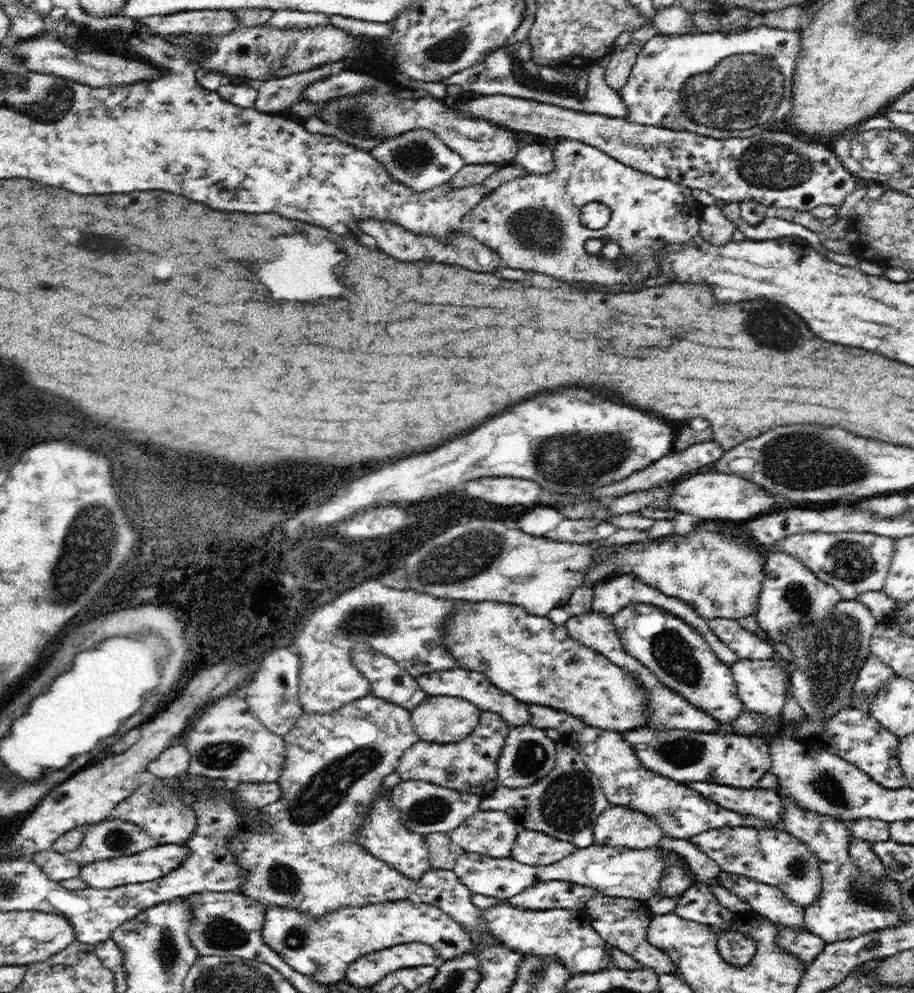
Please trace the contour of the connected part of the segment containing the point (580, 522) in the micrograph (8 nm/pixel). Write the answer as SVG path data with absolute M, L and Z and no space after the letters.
M564 519L549 533L545 534L548 539L559 539L562 542L599 542L608 538L610 534L618 531L616 525L600 519Z

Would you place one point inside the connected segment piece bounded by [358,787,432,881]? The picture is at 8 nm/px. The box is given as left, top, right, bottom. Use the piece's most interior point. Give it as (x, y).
(383, 835)

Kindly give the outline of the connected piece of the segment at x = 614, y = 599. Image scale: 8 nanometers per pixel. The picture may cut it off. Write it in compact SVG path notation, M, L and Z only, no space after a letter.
M633 573L631 574L617 574L616 578L609 578L608 582L599 582L596 583L593 588L592 596L592 612L602 613L604 617L614 617L619 610L622 610L625 606L628 606L630 603L646 603L649 605L654 605L664 609L666 612L674 614L674 616L684 619L688 625L692 628L698 629L700 634L703 634L706 643L710 645L710 648L715 651L716 656L720 658L724 664L731 667L738 660L738 655L728 648L724 642L720 641L720 638L716 637L712 632L712 629L708 626L707 620L700 617L696 612L696 609L693 609L691 606L688 606L688 603L680 600L676 597L666 596L660 590L649 587L646 585L639 577L635 578Z

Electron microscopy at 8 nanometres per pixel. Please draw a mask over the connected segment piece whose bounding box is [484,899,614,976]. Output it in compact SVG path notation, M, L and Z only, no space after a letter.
M505 899L498 906L492 906L490 910L484 911L484 923L487 923L488 931L496 940L499 940L506 947L524 955L536 955L542 957L554 957L565 965L565 968L573 975L594 974L602 972L604 968L614 966L611 959L612 948L592 928L589 916L584 909L552 909L552 910L520 910L510 906L509 900Z

